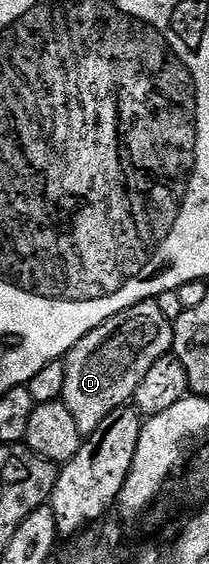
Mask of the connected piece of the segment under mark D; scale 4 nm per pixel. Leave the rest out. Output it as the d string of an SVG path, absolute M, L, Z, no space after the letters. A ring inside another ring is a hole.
M157 300L140 301L95 327L63 360L67 379L61 392L65 406L75 418L75 427L88 435L111 415L111 411L126 408L132 402L143 375L151 371L159 359L170 356L173 348L173 322L159 309Z

